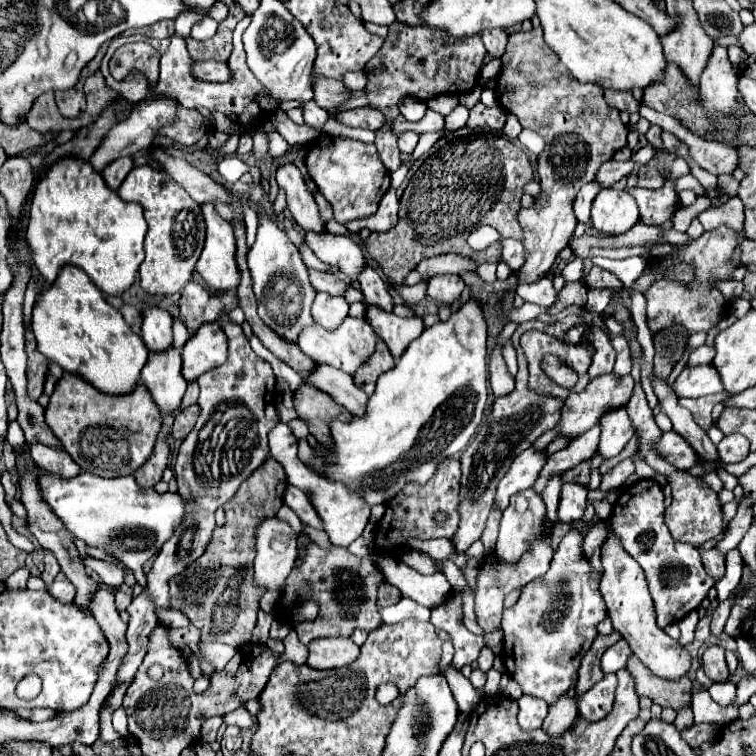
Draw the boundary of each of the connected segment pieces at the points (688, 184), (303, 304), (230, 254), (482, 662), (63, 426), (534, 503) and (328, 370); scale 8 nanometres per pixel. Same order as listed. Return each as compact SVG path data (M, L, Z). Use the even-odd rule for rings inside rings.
M685 175L685 177L679 177L675 181L675 191L677 193L688 189L694 191L696 195L705 195L705 189L699 185L699 181L693 175Z
M265 215L259 217L259 233L257 233L257 239L255 239L253 247L247 253L247 265L249 265L249 271L251 271L251 277L253 277L253 291L255 291L257 305L259 305L259 317L263 319L263 323L267 323L267 327L271 327L277 335L281 335L281 339L291 339L291 343L297 343L297 335L307 325L313 325L311 303L315 299L315 289L309 283L307 267L305 267L305 263L301 259L299 249L289 241L285 231L281 231Z
M211 203L201 205L207 223L205 249L197 261L197 271L215 293L235 291L241 281L241 273L235 261L235 235L233 225L221 219Z
M484 646L477 659L478 668L487 673L493 666L494 658L494 653L487 646Z
M65 373L59 379L45 419L73 461L83 471L99 477L133 475L153 453L161 429L161 413L143 385L131 395L111 397L71 373Z
M533 489L519 491L503 511L495 553L507 563L515 563L537 537L545 521L545 503Z
M317 365L309 375L309 383L331 395L351 415L365 415L367 395L353 383L353 377L329 365Z

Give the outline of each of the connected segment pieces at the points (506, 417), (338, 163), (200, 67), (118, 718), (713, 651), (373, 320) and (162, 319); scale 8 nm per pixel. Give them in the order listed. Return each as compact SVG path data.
M579 311L575 315L569 315L561 321L555 323L543 323L539 319L533 319L529 323L521 323L517 327L517 331L513 333L513 343L517 349L517 359L519 359L519 373L515 377L517 387L511 395L497 399L497 407L491 409L491 415L485 419L485 423L477 429L477 435L473 437L473 441L469 443L469 447L465 447L463 455L461 455L461 503L459 503L459 529L457 535L451 537L451 543L455 547L455 553L465 553L483 533L489 511L493 507L493 495L497 489L497 483L503 479L503 475L509 471L511 461L525 451L527 447L531 447L535 443L537 437L541 437L545 431L553 429L557 425L557 419L561 419L561 407L563 407L563 399L557 397L549 397L549 395L537 395L535 391L529 391L527 379L529 379L529 371L527 371L527 359L523 357L523 349L519 345L519 339L525 331L529 329L537 329L549 335L555 335L559 341L563 341L565 345L569 343L565 339L567 331L571 327L583 325L585 323L585 311Z
M321 137L307 145L305 165L315 181L317 189L323 193L323 197L331 203L335 219L339 223L347 223L353 219L369 217L377 211L381 197L389 189L389 171L385 171L385 165L381 163L377 149L373 143L361 143L355 139L345 137Z
M193 61L191 75L195 79L215 81L215 83L223 83L223 81L231 79L229 67L225 63L217 63L217 61Z
M121 706L114 711L112 715L112 725L114 729L121 735L121 737L126 738L129 735L127 729L127 715L125 709Z
M711 645L703 651L701 655L703 661L703 669L707 673L707 677L715 679L717 683L727 681L729 677L729 669L727 669L727 661L725 661L725 649L719 645Z
M369 307L367 321L375 329L375 333L385 341L395 359L399 359L401 353L409 347L409 343L423 333L421 317L401 319L395 313L381 311L379 307Z
M147 307L143 309L143 327L141 335L149 351L167 351L173 347L173 333L171 333L173 317L159 309L159 307Z

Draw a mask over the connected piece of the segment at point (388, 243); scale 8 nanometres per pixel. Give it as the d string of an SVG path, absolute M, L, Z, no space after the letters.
M469 133L463 137L455 137L447 141L439 151L435 151L431 157L427 157L421 167L415 171L411 177L409 185L405 187L401 195L401 207L399 207L399 221L393 229L387 233L371 233L365 239L365 249L369 255L379 263L383 269L387 281L395 285L403 285L405 277L421 263L421 259L435 257L435 255L445 255L445 253L459 253L465 257L475 259L479 265L481 263L497 263L501 245L493 243L485 251L473 251L467 245L467 237L473 229L481 225L491 225L495 227L501 237L513 237L513 239L523 239L523 231L517 221L517 213L521 209L521 195L523 195L523 185L533 179L533 169L529 163L527 153L517 147L515 143L497 137L497 135L479 135L479 133Z

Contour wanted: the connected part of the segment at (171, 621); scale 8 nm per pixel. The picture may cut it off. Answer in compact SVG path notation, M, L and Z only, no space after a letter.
M155 609L155 615L159 619L161 625L165 625L167 629L171 627L187 627L189 619L183 613L169 613L169 609Z

